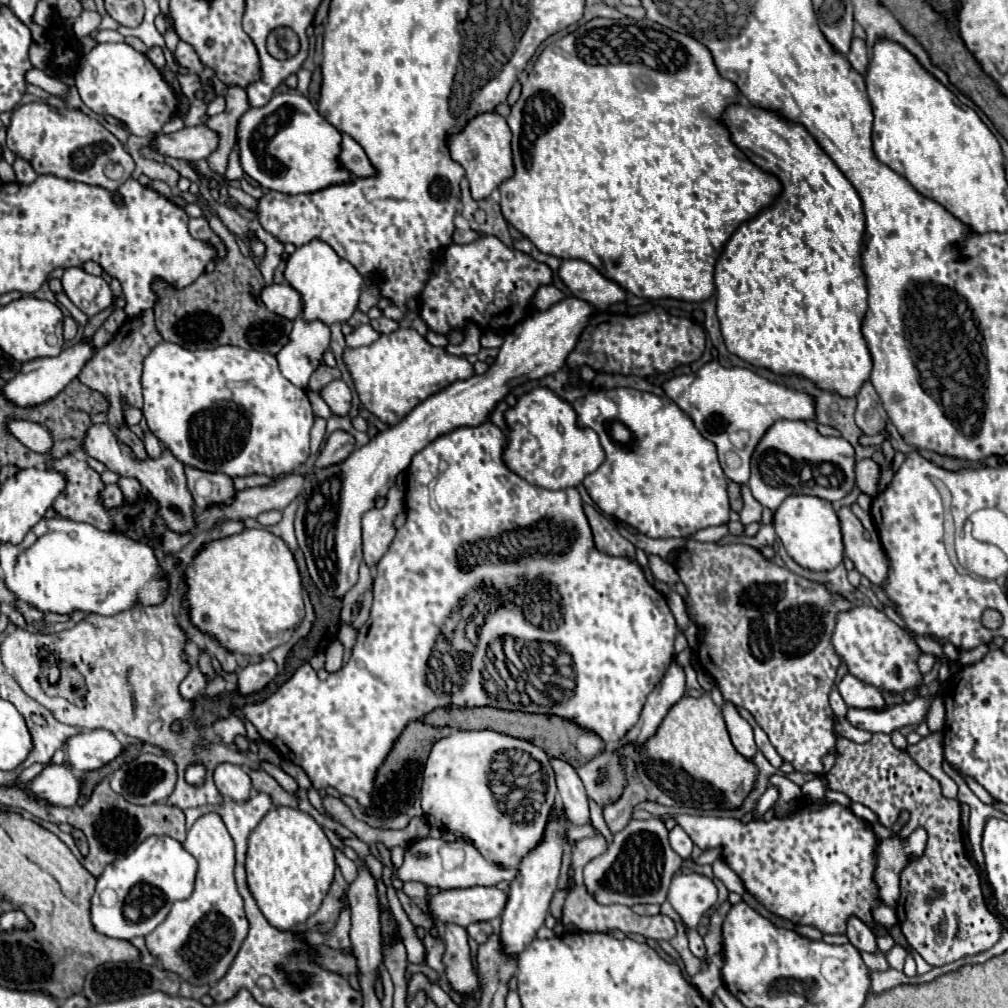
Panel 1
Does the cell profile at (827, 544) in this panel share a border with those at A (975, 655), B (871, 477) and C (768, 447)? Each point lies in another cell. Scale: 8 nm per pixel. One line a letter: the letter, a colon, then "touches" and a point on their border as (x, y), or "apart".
A: apart
B: apart
C: touches (803, 494)

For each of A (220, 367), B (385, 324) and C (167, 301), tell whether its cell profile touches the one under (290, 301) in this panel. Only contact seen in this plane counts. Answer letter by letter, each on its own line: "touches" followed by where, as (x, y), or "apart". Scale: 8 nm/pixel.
A: apart
B: apart
C: touches (270, 309)

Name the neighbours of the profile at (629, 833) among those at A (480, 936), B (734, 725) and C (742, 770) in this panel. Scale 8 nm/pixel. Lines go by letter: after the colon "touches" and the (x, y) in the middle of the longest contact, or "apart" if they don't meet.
A: apart
B: apart
C: touches (623, 827)

